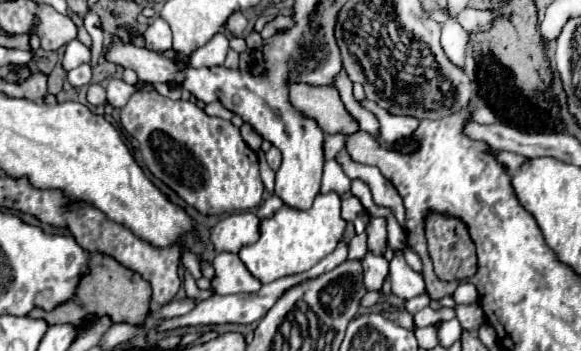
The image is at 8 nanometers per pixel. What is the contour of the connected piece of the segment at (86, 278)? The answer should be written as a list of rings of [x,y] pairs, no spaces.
[[[91,253],[89,255],[89,271],[83,275],[83,281],[79,281],[79,289],[75,293],[77,305],[71,311],[65,311],[65,305],[55,307],[53,311],[43,311],[43,309],[33,309],[29,315],[45,319],[47,323],[73,323],[79,325],[81,317],[87,313],[93,313],[95,317],[109,315],[113,323],[133,323],[141,325],[145,317],[149,315],[149,305],[151,305],[151,285],[139,277],[139,273],[119,265],[113,257],[107,257],[105,253]]]

